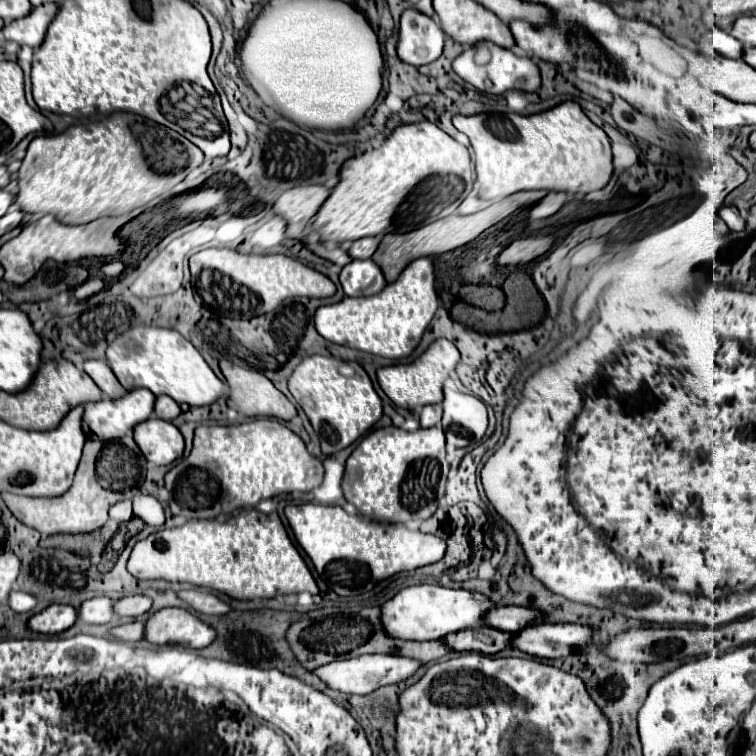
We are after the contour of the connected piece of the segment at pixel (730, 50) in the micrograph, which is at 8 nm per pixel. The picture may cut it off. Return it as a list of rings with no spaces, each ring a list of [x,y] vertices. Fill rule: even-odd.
[[[715,28],[711,32],[711,44],[719,54],[723,54],[727,58],[737,58],[739,60],[745,52],[743,42],[739,42],[737,38],[733,38],[731,34],[727,34],[725,30],[719,30],[719,28]]]

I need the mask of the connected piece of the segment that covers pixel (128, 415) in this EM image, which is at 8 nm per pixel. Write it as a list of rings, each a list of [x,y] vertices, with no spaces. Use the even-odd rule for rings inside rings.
[[[145,388],[131,390],[119,400],[103,398],[85,404],[83,422],[95,440],[115,440],[131,432],[153,414],[155,394]]]

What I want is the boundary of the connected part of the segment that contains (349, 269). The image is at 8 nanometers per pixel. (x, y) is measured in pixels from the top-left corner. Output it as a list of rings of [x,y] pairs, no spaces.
[[[353,260],[341,270],[339,280],[347,296],[373,296],[387,286],[381,268],[373,260]]]

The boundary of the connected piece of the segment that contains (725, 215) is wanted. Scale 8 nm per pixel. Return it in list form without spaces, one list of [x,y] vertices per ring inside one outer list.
[[[723,206],[719,210],[719,216],[725,220],[725,224],[733,230],[733,232],[741,232],[745,228],[745,218],[741,216],[741,212],[733,206]]]

